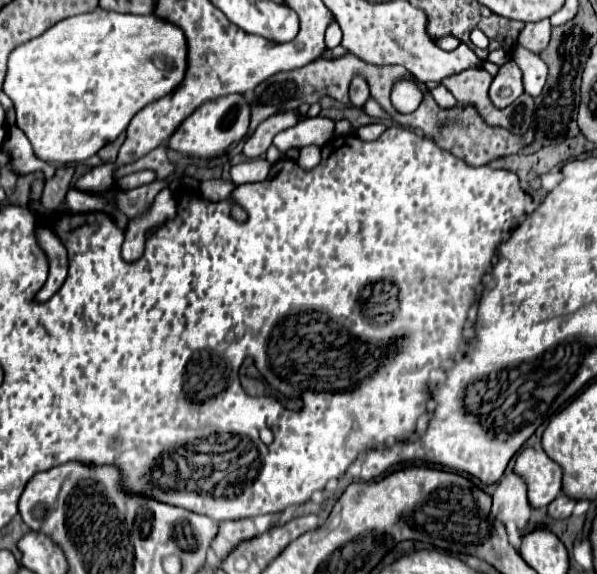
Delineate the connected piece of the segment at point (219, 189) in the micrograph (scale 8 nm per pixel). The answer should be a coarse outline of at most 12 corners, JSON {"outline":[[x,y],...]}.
{"outline":[[205,180],[201,194],[207,200],[225,200],[235,184]]}

